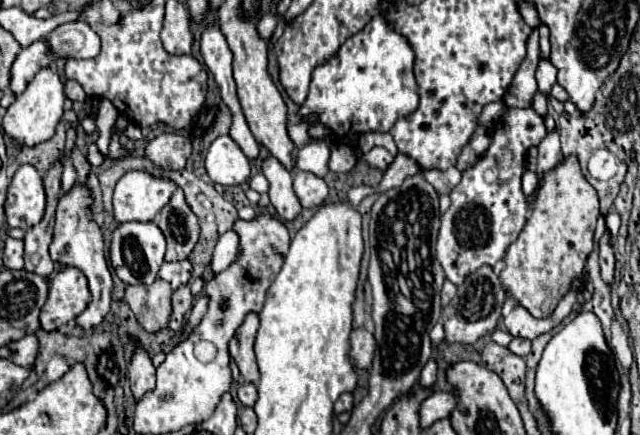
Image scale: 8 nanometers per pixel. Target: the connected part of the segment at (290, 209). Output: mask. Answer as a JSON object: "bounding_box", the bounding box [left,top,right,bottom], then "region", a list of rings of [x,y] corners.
{"bounding_box":[262,156,302,220],"region":[[[268,156],[262,160],[262,174],[266,176],[268,184],[270,184],[270,202],[276,208],[276,214],[282,220],[294,220],[302,206],[292,190],[292,180],[294,180],[294,172],[288,170],[284,164],[280,164],[274,156]]]}

